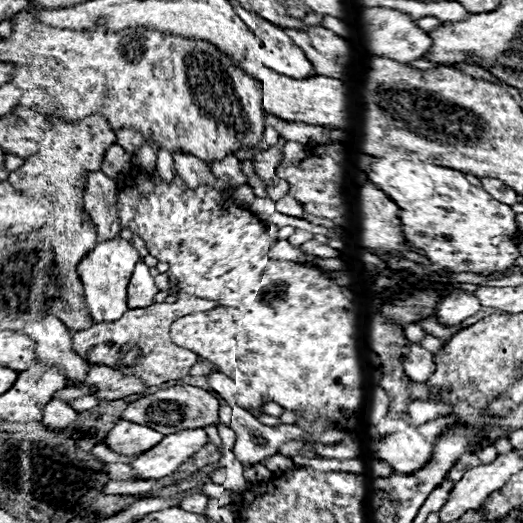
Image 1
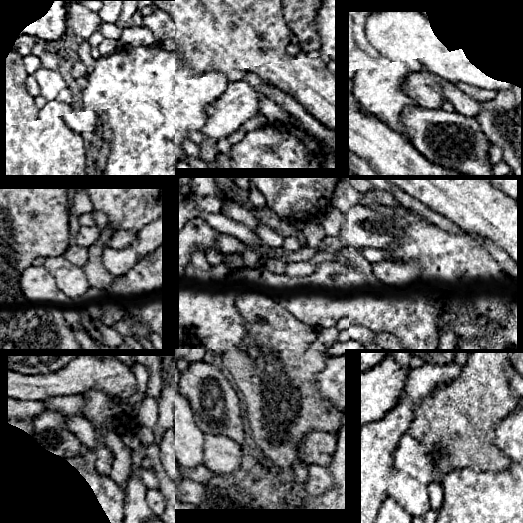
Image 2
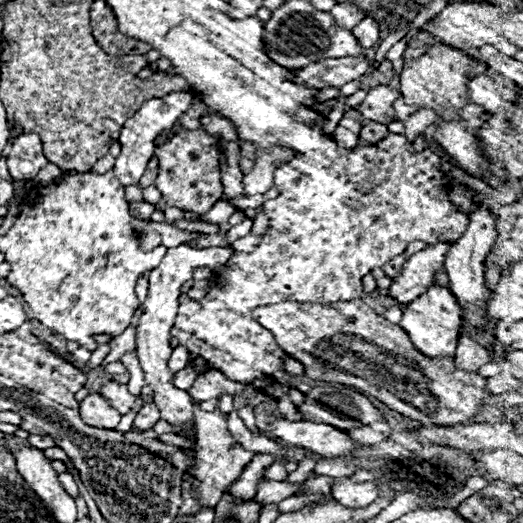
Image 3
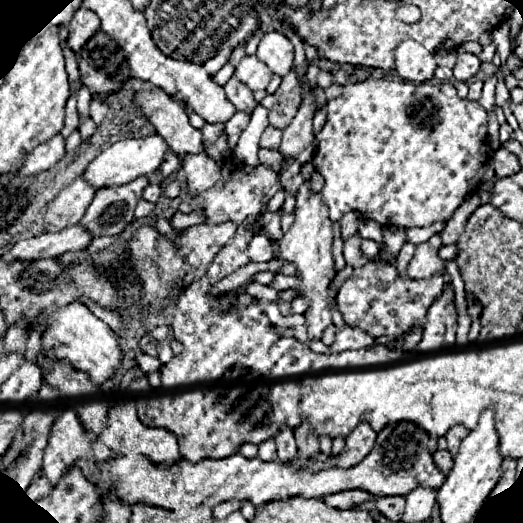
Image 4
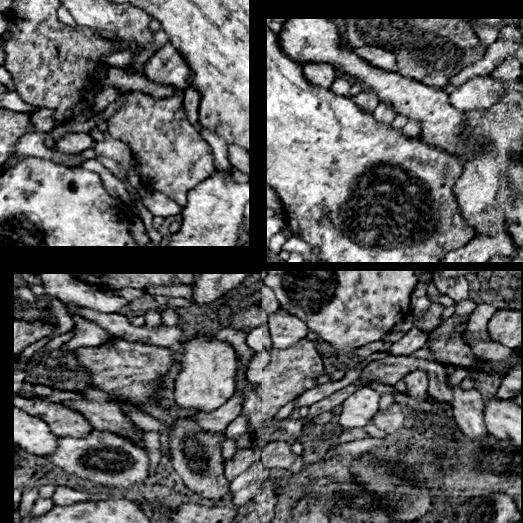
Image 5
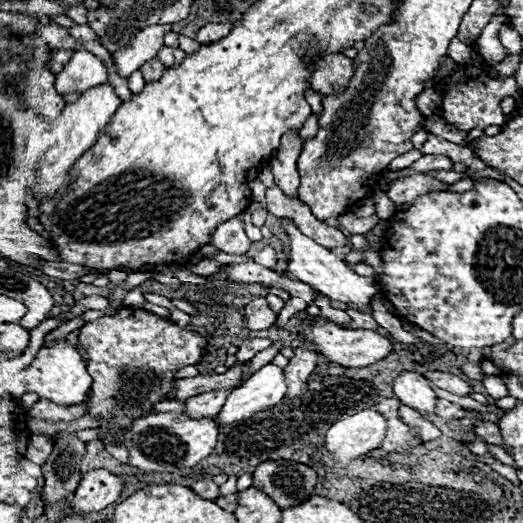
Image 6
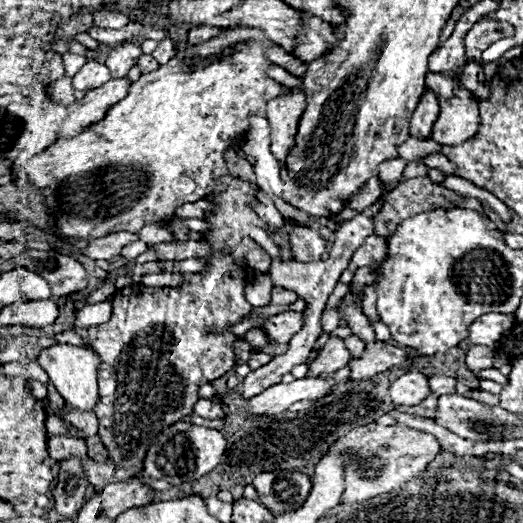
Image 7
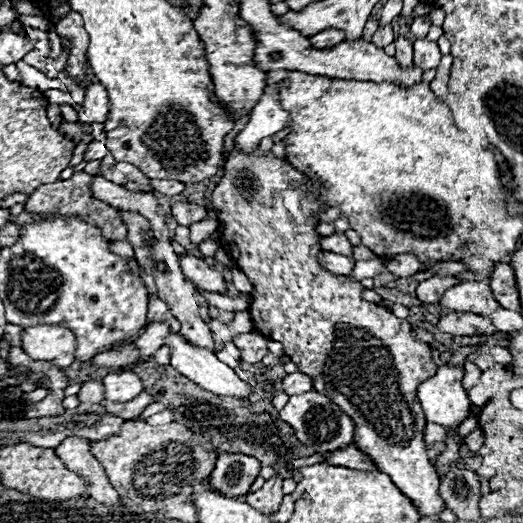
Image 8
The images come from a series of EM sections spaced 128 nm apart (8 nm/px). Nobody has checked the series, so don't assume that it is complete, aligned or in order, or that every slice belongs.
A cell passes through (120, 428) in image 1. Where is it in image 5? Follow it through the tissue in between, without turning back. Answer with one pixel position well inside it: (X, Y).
(109, 459)

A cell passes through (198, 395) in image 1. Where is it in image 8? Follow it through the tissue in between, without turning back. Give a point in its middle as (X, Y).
(294, 384)

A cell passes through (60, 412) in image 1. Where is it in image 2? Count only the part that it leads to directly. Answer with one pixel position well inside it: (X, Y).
(320, 482)

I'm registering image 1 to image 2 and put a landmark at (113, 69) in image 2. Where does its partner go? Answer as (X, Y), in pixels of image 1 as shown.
(511, 242)

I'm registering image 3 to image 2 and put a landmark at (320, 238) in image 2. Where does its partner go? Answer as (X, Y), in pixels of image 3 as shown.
(252, 198)

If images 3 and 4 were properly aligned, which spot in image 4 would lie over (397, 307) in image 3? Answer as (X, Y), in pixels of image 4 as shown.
(137, 340)

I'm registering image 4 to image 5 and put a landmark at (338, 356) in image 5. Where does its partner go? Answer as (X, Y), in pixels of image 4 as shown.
(342, 74)

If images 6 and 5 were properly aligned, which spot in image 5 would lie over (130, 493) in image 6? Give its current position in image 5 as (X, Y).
(136, 508)

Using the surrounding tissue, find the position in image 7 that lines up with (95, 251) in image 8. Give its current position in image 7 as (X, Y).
(418, 257)

